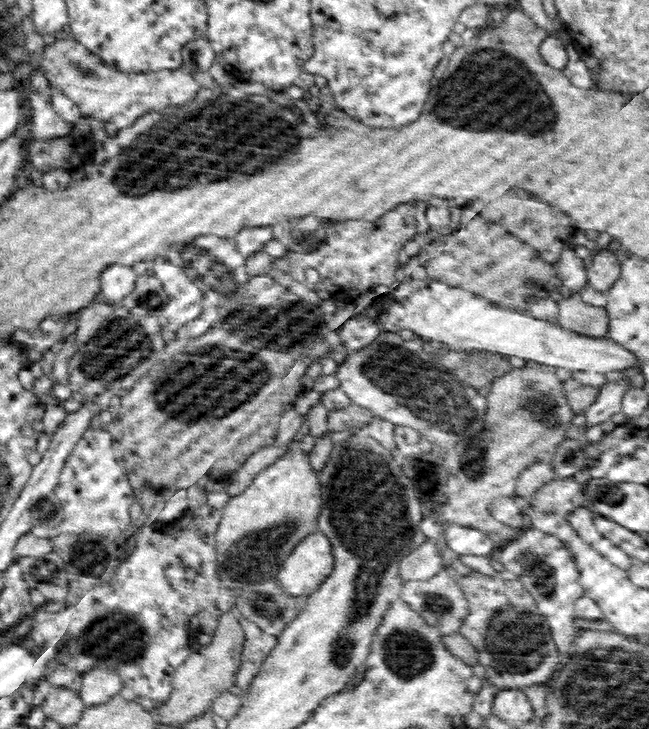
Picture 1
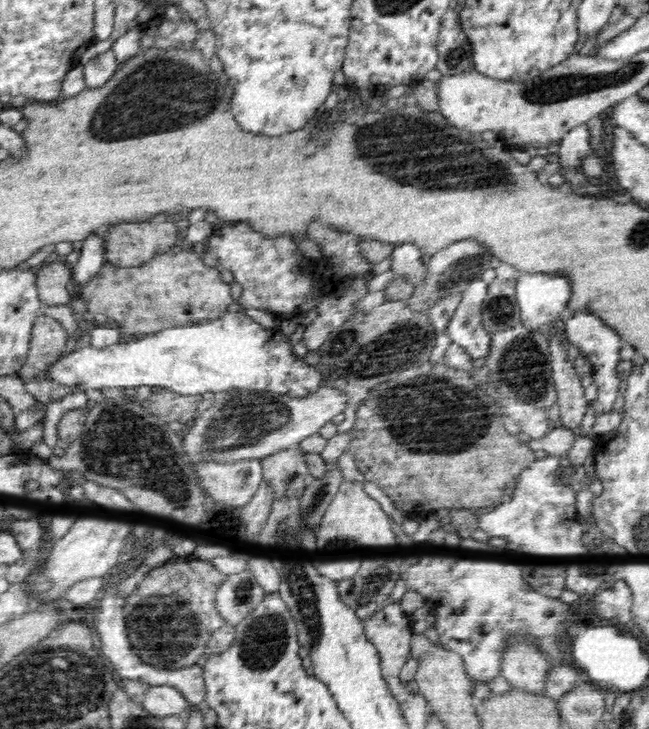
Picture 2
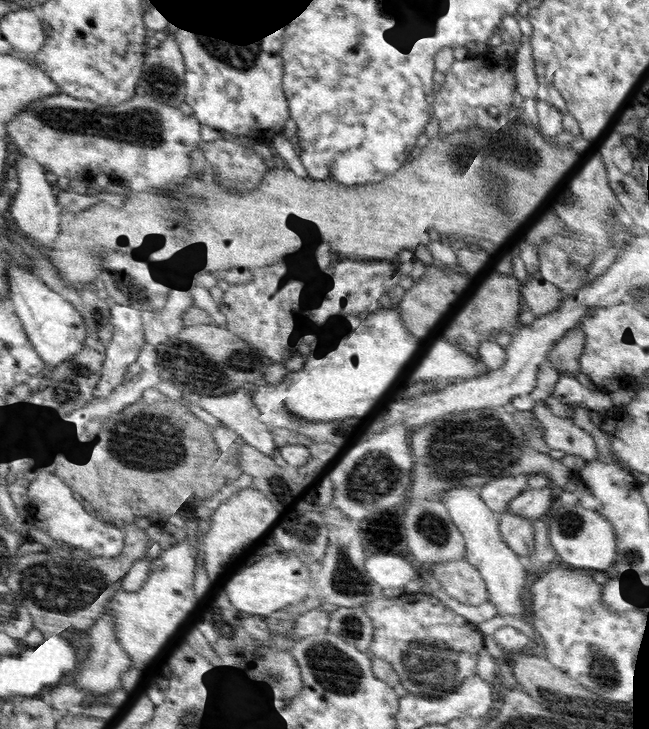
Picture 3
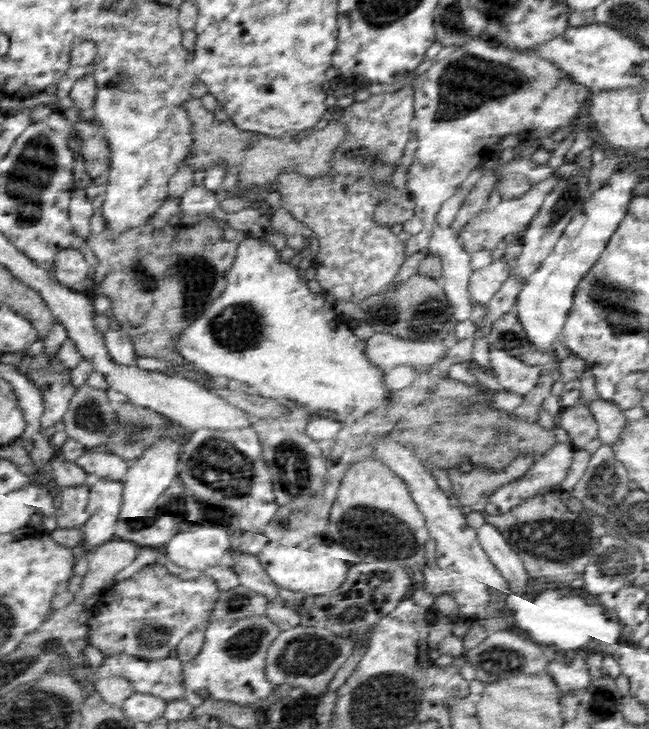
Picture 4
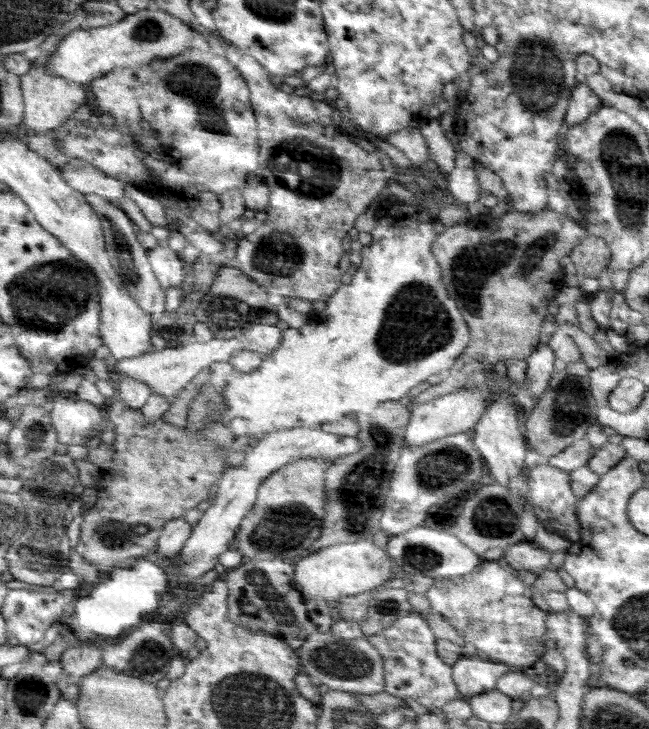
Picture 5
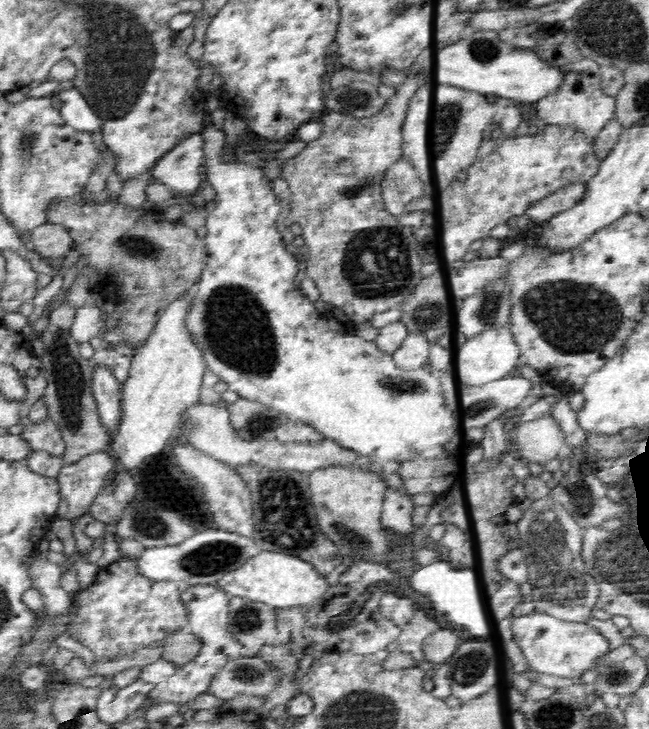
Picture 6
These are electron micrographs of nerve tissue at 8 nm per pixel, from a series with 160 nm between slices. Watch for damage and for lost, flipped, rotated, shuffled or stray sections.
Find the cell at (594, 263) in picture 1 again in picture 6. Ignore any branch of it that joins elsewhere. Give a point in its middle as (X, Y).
(49, 241)

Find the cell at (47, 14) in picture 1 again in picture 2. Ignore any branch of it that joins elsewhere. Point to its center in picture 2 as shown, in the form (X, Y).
(594, 13)

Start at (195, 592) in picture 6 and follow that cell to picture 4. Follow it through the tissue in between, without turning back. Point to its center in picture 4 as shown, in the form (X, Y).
(229, 667)

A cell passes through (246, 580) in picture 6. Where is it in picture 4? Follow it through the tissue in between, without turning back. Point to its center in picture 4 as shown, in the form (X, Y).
(294, 562)

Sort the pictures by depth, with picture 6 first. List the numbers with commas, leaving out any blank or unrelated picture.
6, 5, 4, 3, 2, 1

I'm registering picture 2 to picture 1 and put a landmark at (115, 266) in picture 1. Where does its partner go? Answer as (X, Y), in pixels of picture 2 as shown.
(534, 276)

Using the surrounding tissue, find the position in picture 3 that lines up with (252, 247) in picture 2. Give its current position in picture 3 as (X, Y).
(362, 280)

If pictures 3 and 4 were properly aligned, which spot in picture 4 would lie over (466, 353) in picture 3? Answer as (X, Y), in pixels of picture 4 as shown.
(143, 335)

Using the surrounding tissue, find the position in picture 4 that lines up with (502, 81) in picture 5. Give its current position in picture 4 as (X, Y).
(158, 85)

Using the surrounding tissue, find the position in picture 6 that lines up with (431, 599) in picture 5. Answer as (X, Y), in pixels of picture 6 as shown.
(198, 599)

